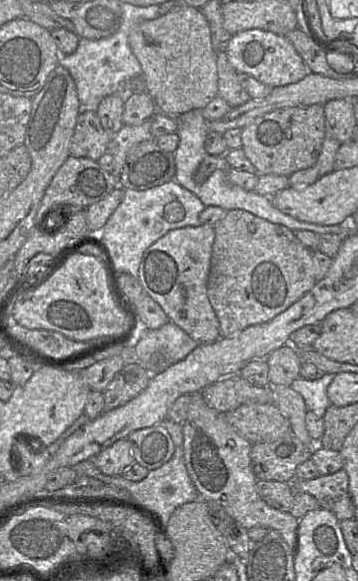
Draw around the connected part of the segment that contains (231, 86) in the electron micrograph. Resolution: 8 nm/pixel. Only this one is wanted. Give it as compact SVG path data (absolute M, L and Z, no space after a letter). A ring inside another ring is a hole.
M226 50L217 52L218 96L232 108L238 107L251 98L238 79L238 72L229 63Z

